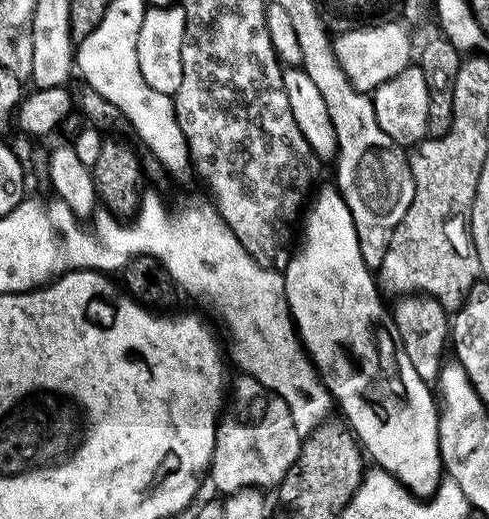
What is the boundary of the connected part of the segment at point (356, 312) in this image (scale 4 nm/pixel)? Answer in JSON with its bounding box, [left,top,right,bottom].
[283,183,443,499]

